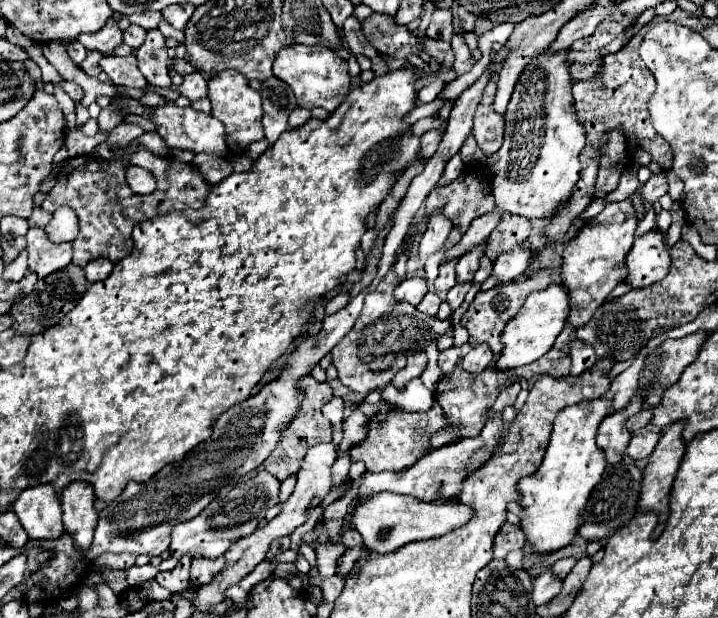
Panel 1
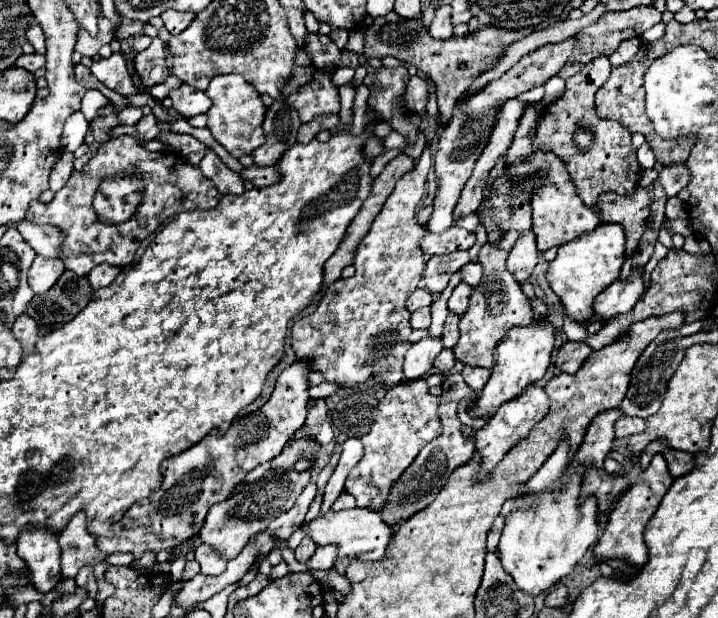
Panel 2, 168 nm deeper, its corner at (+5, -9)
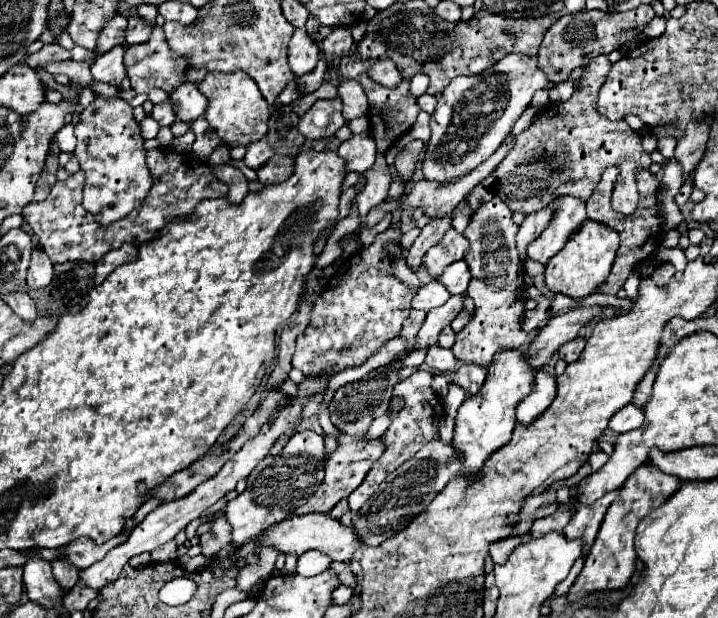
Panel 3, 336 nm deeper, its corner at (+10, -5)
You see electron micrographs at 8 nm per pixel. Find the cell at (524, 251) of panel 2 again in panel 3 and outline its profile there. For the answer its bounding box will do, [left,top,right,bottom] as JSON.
[518,206,554,258]

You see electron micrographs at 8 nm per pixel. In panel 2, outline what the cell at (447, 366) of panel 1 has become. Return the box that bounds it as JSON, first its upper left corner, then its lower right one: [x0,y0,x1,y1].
[435,350,455,372]

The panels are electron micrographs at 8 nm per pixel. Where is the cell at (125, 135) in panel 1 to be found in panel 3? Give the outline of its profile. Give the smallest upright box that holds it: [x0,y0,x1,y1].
[152,100,176,126]

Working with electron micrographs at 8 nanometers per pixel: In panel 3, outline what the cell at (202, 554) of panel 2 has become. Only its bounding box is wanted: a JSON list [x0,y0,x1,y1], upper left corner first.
[200,514,230,558]

